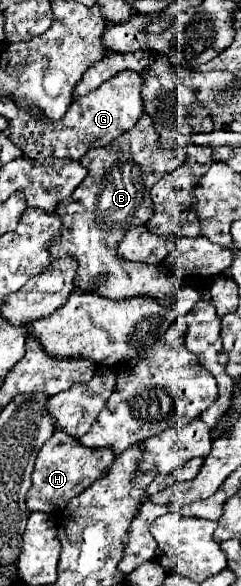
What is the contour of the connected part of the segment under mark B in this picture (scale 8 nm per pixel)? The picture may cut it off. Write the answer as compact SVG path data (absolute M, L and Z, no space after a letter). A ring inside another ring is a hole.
M143 114L137 124L127 130L123 136L119 136L115 142L103 148L91 148L83 158L81 164L87 168L87 178L75 188L75 194L67 198L67 202L59 202L57 212L61 216L63 228L61 228L61 242L57 246L51 246L49 252L53 258L61 256L73 256L79 262L75 284L81 290L93 290L101 296L119 300L129 296L155 296L161 302L173 300L179 286L197 286L203 300L193 308L193 312L205 310L211 306L209 290L206 278L192 278L192 281L183 282L183 278L165 276L165 272L157 266L139 264L139 262L127 262L119 258L117 246L125 238L127 230L139 224L145 224L151 214L155 214L153 202L151 202L151 186L163 178L163 174L169 174L175 170L175 148L163 150L159 146L159 134L155 130L155 124L151 122L151 116ZM97 274L109 274L107 282L93 288L93 280Z

